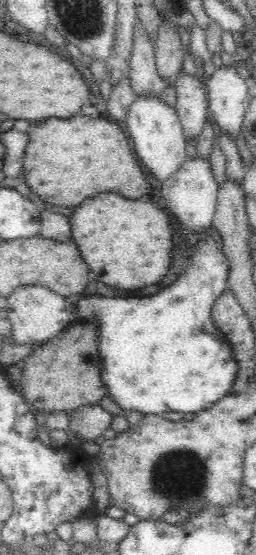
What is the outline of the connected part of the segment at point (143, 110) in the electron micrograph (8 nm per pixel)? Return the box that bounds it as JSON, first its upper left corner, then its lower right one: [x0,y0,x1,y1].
[124,93,186,182]

